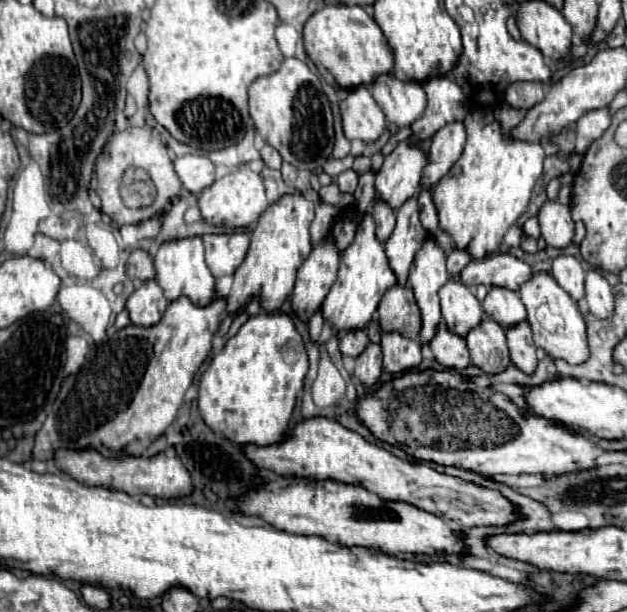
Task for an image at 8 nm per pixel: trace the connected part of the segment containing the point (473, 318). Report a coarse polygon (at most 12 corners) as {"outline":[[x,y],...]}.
{"outline":[[456,278],[440,288],[444,324],[458,336],[478,326],[484,312]]}

